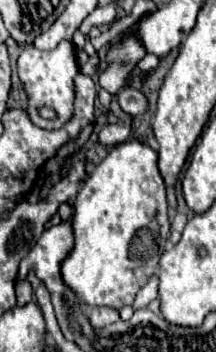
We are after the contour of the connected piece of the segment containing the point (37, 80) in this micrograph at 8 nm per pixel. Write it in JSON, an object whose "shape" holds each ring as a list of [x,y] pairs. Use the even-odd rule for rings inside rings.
{"shape":[[[60,41],[56,49],[50,51],[40,51],[34,45],[28,45],[20,57],[18,57],[18,77],[22,81],[22,89],[26,91],[28,97],[28,107],[26,113],[30,117],[30,121],[42,129],[60,129],[68,123],[68,119],[72,119],[74,115],[74,77],[78,75],[78,63],[74,57],[74,43],[72,41]],[[40,103],[44,103],[46,107],[52,107],[58,113],[56,121],[48,121],[42,119],[38,115],[38,107]]]}

